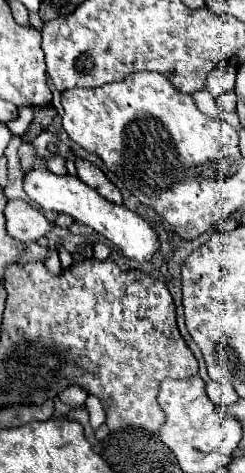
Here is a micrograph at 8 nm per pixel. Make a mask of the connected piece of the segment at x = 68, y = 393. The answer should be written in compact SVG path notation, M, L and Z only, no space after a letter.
M70 386L70 388L66 388L58 398L60 398L64 404L68 404L70 408L78 408L78 406L82 406L82 404L86 402L86 396L88 396L88 394L84 394L84 390L80 390L78 386Z

